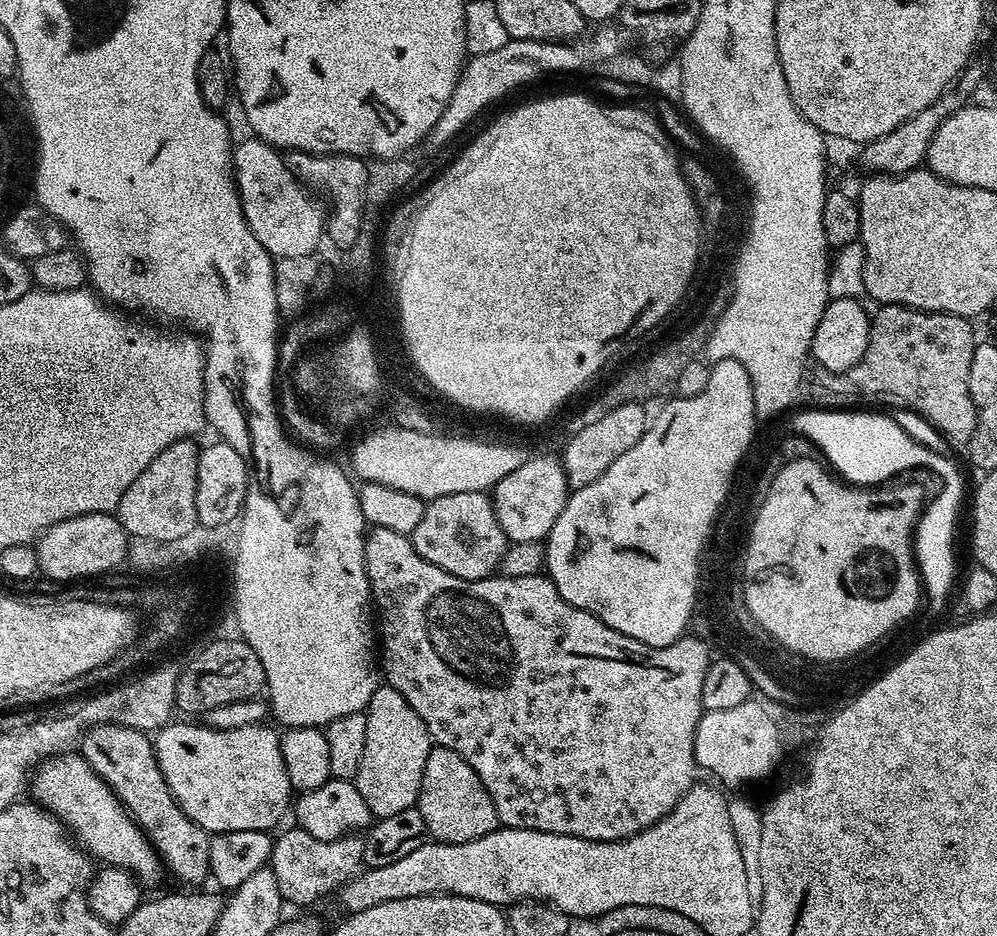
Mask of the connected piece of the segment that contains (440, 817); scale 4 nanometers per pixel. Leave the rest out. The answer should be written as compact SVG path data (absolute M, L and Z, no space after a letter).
M433 746L426 758L426 770L422 770L422 786L416 807L426 822L429 837L442 844L474 842L474 838L490 834L500 824L494 802L490 794L486 794L482 778L470 770L470 762L466 762L462 754L439 746Z

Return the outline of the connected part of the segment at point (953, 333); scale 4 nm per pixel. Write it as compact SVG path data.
M882 304L870 317L872 329L866 342L866 354L848 372L831 372L817 367L816 380L832 396L857 396L860 400L877 400L889 404L892 410L907 410L921 416L931 427L938 429L949 446L966 446L976 429L978 409L974 398L970 398L970 358L978 337L963 316L945 312L923 312L897 304Z

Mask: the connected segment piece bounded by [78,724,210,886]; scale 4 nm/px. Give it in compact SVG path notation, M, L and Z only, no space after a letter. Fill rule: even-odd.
M98 724L94 728L88 729L87 732L84 733L82 739L79 741L78 744L78 752L79 755L84 757L84 761L89 764L91 768L98 773L102 779L107 782L114 790L114 794L118 797L119 800L124 804L124 808L128 811L129 814L132 816L132 821L136 825L138 825L141 830L143 830L144 835L148 837L149 840L152 842L153 848L155 848L156 852L160 855L161 860L164 862L165 869L169 873L172 872L174 875L177 876L180 880L185 880L185 885L188 886L200 886L200 884L205 879L206 881L209 879L210 873L208 871L208 863L210 862L210 833L204 828L199 828L196 823L192 821L192 819L187 816L187 814L180 809L180 803L176 801L174 798L174 794L170 790L170 786L166 786L166 778L162 778L162 770L158 766L158 762L156 761L156 753L154 751L154 744L153 741L150 739L149 733L147 732L139 732L138 730L134 730L133 728L124 728L120 724Z

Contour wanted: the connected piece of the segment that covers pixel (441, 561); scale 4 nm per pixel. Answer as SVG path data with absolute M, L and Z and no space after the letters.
M488 492L446 494L427 501L422 522L414 526L410 539L414 550L418 550L426 562L463 580L485 580L493 575L499 569L510 543L498 522Z

